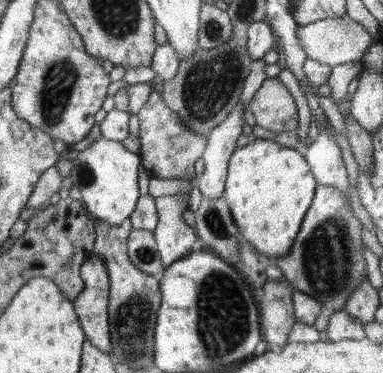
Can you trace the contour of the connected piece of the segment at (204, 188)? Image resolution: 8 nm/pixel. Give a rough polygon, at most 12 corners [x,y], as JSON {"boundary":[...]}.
{"boundary":[[240,100],[207,137],[197,181],[203,198],[224,194],[229,160],[245,132]]}

